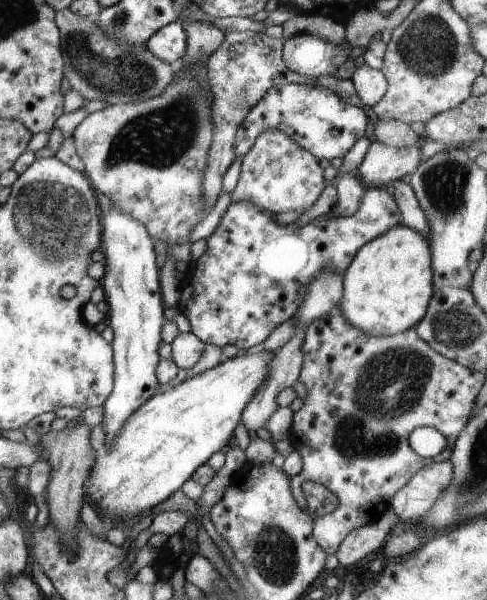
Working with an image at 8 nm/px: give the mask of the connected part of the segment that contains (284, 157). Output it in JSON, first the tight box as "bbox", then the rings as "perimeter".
{"bbox":[231,129,327,216],"perimeter":[[[263,129],[241,159],[241,171],[237,185],[231,191],[231,203],[247,201],[272,216],[301,209],[307,211],[313,207],[327,183],[319,162],[317,157],[299,148],[285,133],[277,129]]]}

